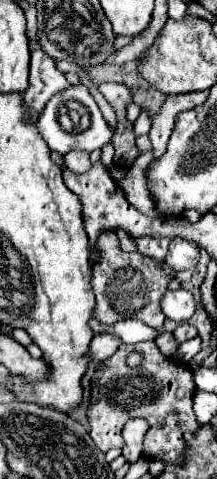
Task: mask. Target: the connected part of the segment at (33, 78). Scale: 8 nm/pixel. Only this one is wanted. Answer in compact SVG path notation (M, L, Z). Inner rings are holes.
M33 48L31 50L31 74L29 74L29 88L23 94L23 108L31 110L29 120L37 120L39 112L43 112L47 100L67 88L69 82L65 80L65 74L55 68L55 60L47 56L43 50Z

